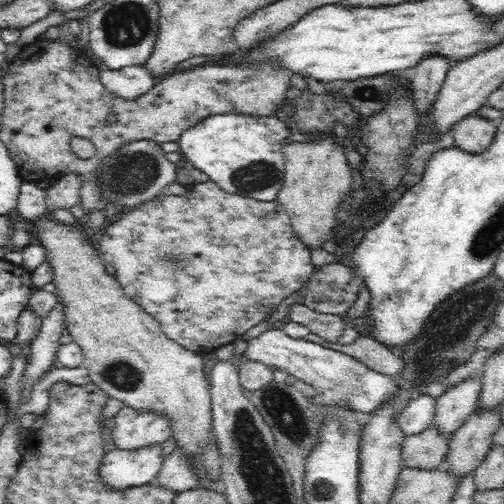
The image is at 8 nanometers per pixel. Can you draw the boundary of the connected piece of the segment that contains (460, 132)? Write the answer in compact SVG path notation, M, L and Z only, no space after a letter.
M474 113L468 115L453 127L454 146L471 154L480 154L490 148L497 132L496 125L497 122Z

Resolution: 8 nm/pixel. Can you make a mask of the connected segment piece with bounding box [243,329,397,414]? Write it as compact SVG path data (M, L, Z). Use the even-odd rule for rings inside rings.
M267 329L255 339L246 341L246 343L247 349L243 353L243 357L250 361L260 362L269 368L285 370L292 376L296 376L297 380L303 380L306 384L310 384L315 388L316 395L320 395L319 406L337 407L346 405L354 412L369 412L372 414L379 406L382 406L382 403L389 401L397 393L396 380L368 368L353 356L325 347L312 337L304 339L290 338L283 329Z

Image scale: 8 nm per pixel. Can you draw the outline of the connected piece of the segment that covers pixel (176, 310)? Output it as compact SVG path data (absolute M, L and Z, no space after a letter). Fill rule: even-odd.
M210 180L186 187L186 191L181 196L160 194L139 207L126 210L116 222L104 228L99 244L98 251L116 269L114 277L122 285L126 296L136 301L144 311L152 315L161 324L161 329L170 340L203 356L215 352L222 345L235 342L249 328L260 324L261 320L267 320L276 310L276 305L280 304L282 300L292 296L294 292L303 291L306 282L310 280L310 276L315 271L310 257L310 249L294 233L289 214L278 199L264 202L232 194L222 190L214 181Z

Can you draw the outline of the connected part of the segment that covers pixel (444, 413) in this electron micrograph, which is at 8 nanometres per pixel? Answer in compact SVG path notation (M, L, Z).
M478 378L466 379L459 382L457 385L450 387L440 397L436 399L436 414L432 424L440 433L450 436L457 428L460 428L466 419L476 411L478 406L478 396L482 390L482 381Z

